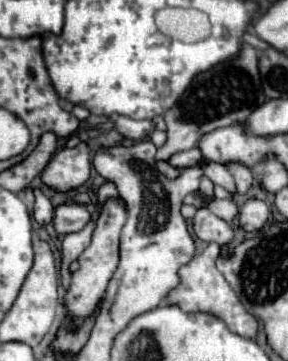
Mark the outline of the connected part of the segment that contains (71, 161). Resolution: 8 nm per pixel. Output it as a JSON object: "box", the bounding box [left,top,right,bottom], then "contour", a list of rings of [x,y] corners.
{"box":[41,143,91,193],"contour":[[[79,143],[79,145],[73,147],[73,149],[69,149],[69,147],[59,149],[59,151],[51,157],[49,165],[43,169],[41,181],[43,181],[47,187],[51,187],[53,191],[57,191],[57,193],[67,193],[67,191],[71,191],[71,189],[81,187],[81,185],[89,179],[89,175],[91,175],[91,151],[89,151],[89,147],[87,147],[85,143]]]}

